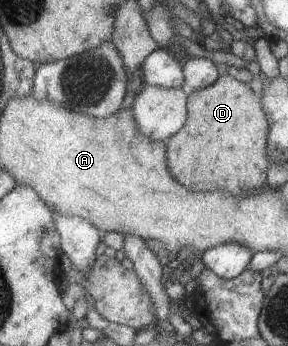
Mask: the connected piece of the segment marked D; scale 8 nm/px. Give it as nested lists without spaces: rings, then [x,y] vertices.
[[[221,75],[218,81],[206,89],[189,91],[187,122],[165,142],[169,172],[189,191],[225,189],[231,193],[239,193],[263,189],[266,187],[271,163],[268,157],[268,134],[268,119],[265,118],[261,97],[252,91],[249,83],[229,75]]]

